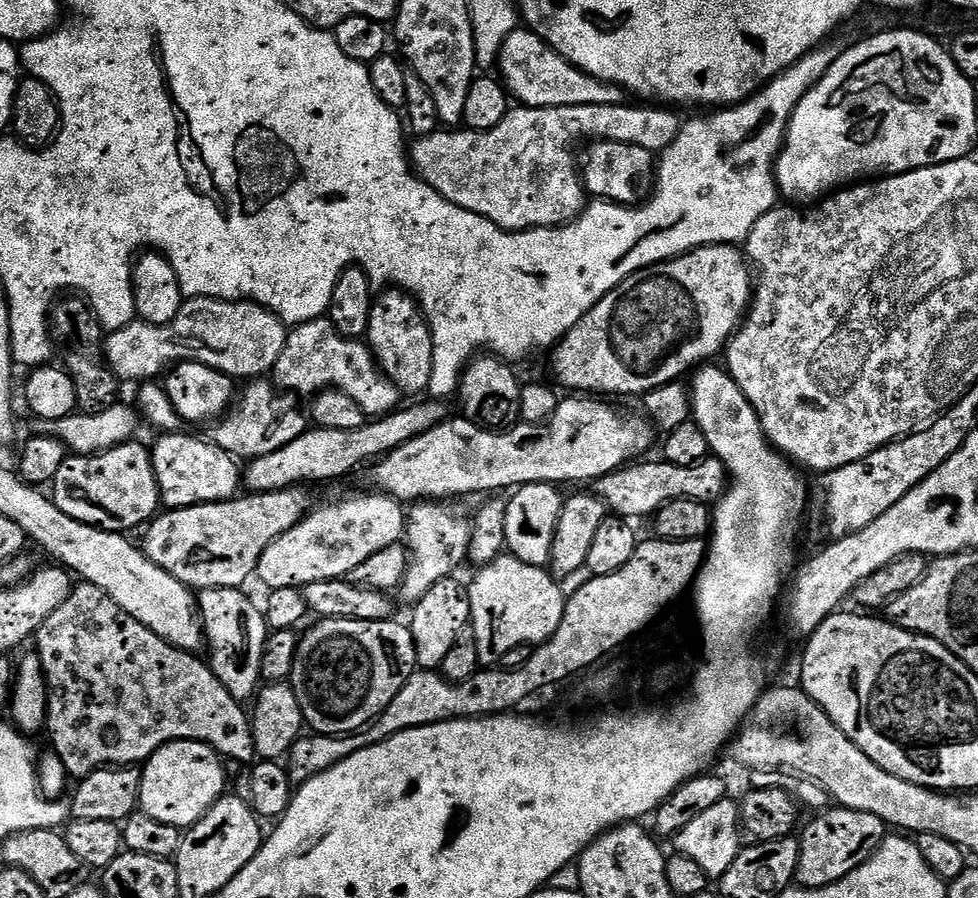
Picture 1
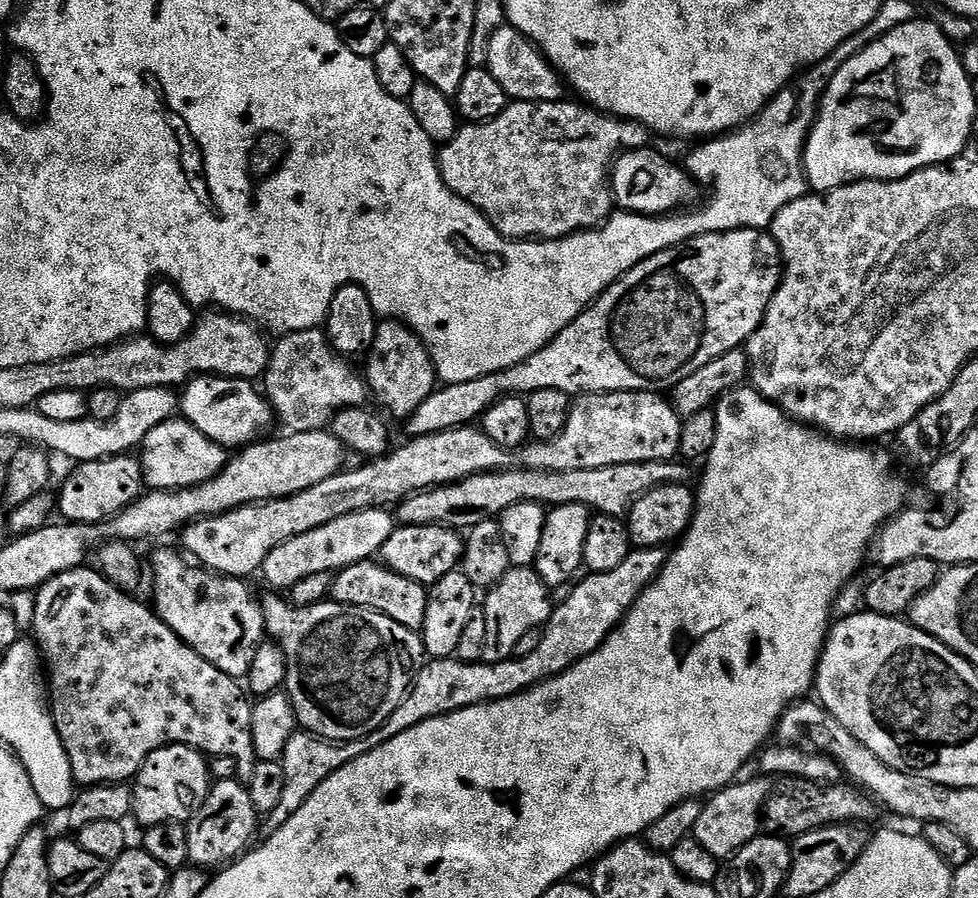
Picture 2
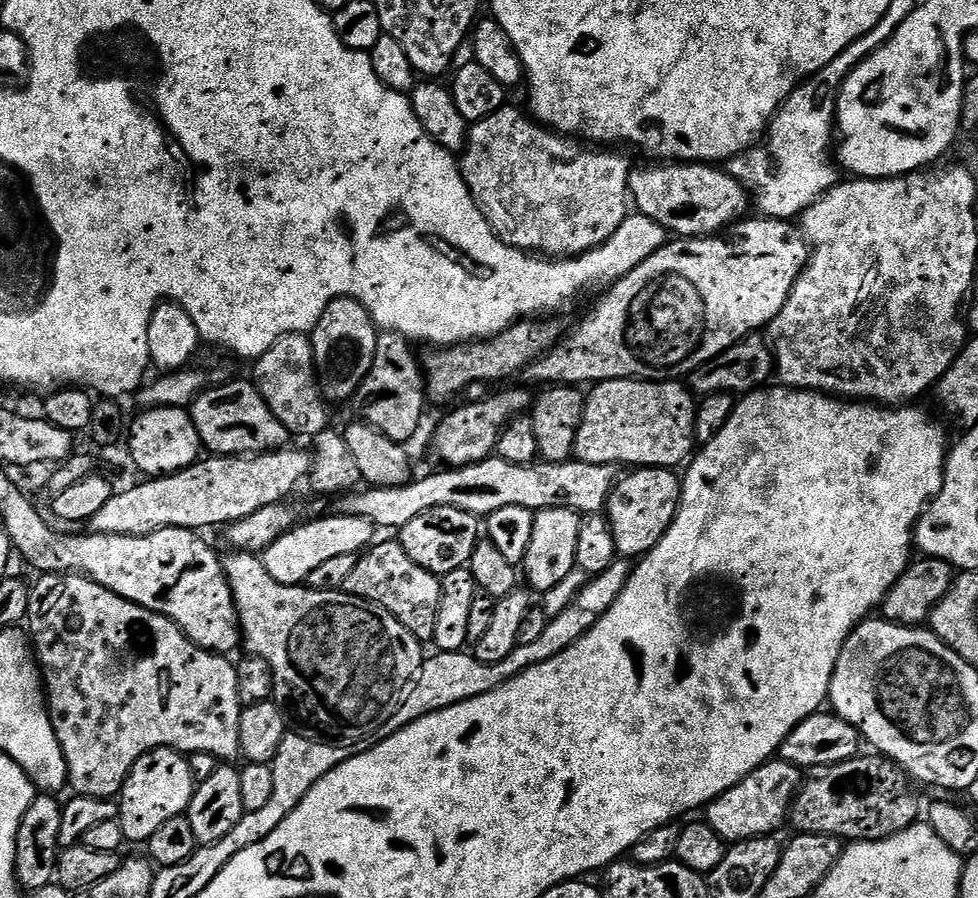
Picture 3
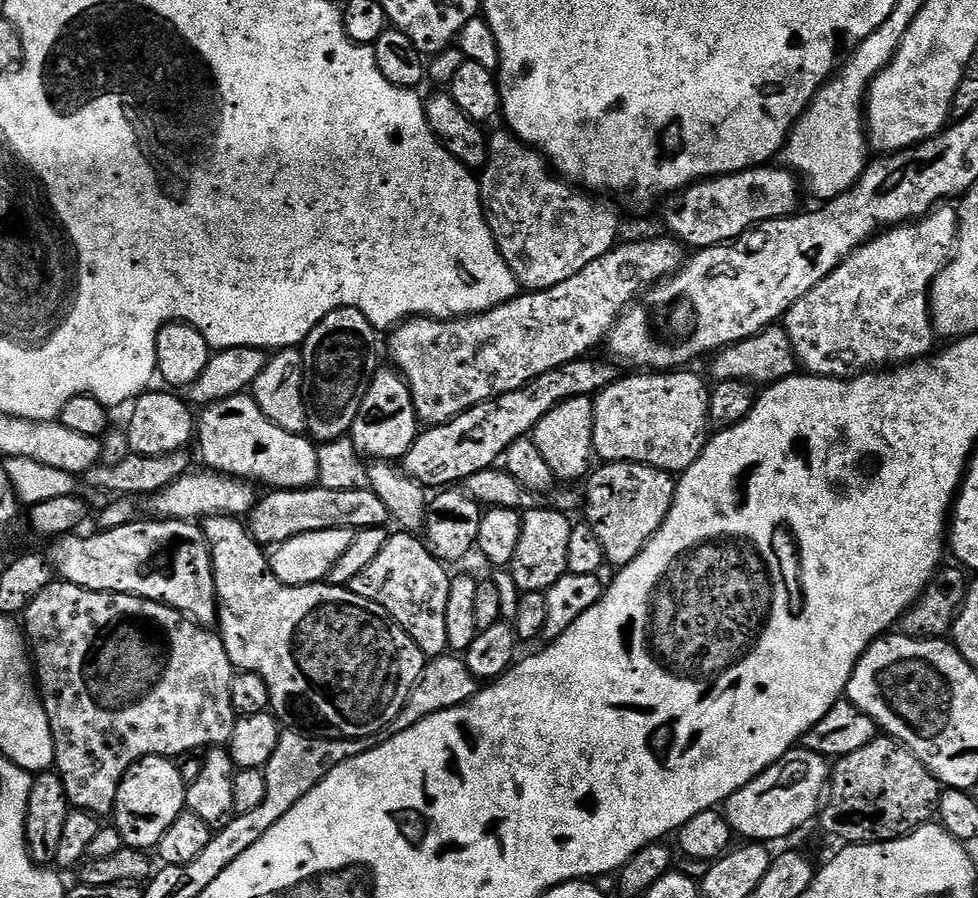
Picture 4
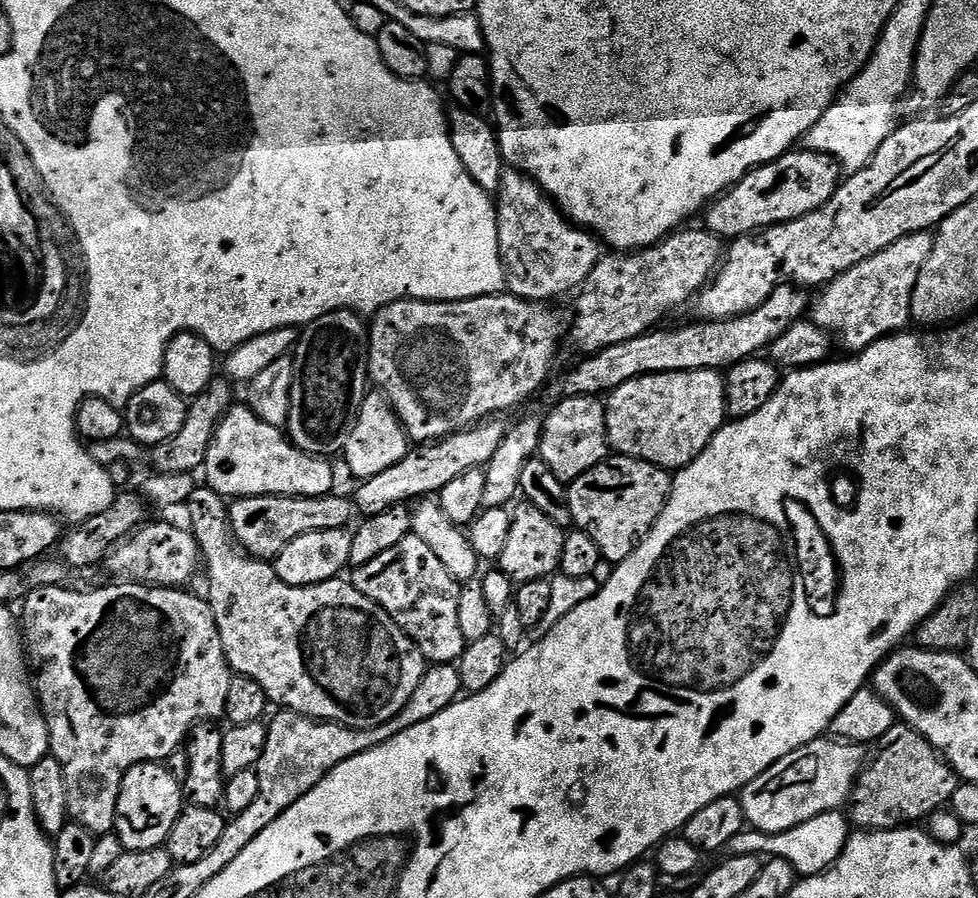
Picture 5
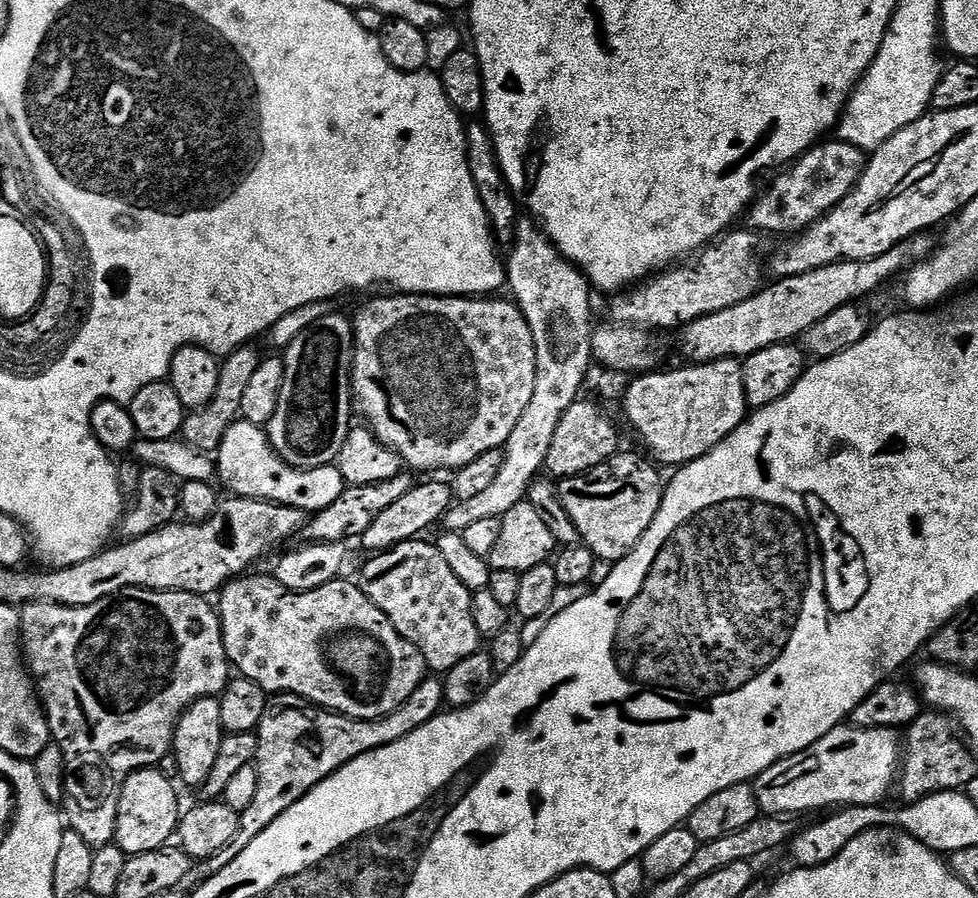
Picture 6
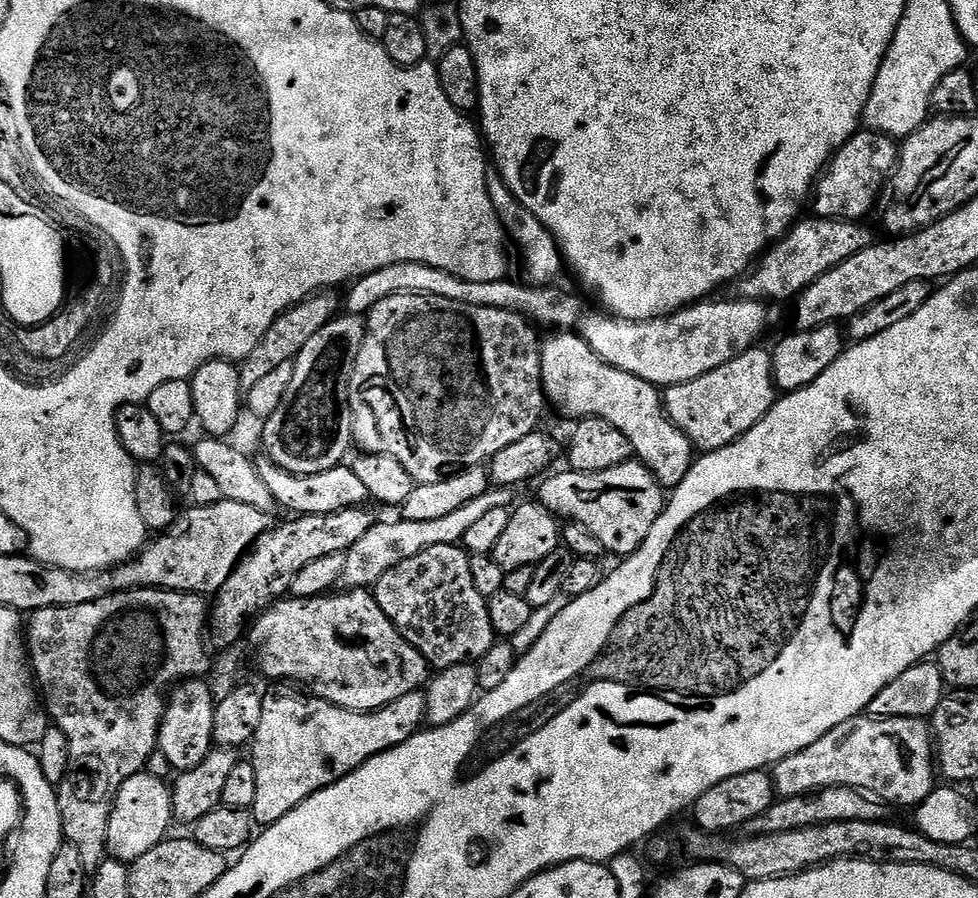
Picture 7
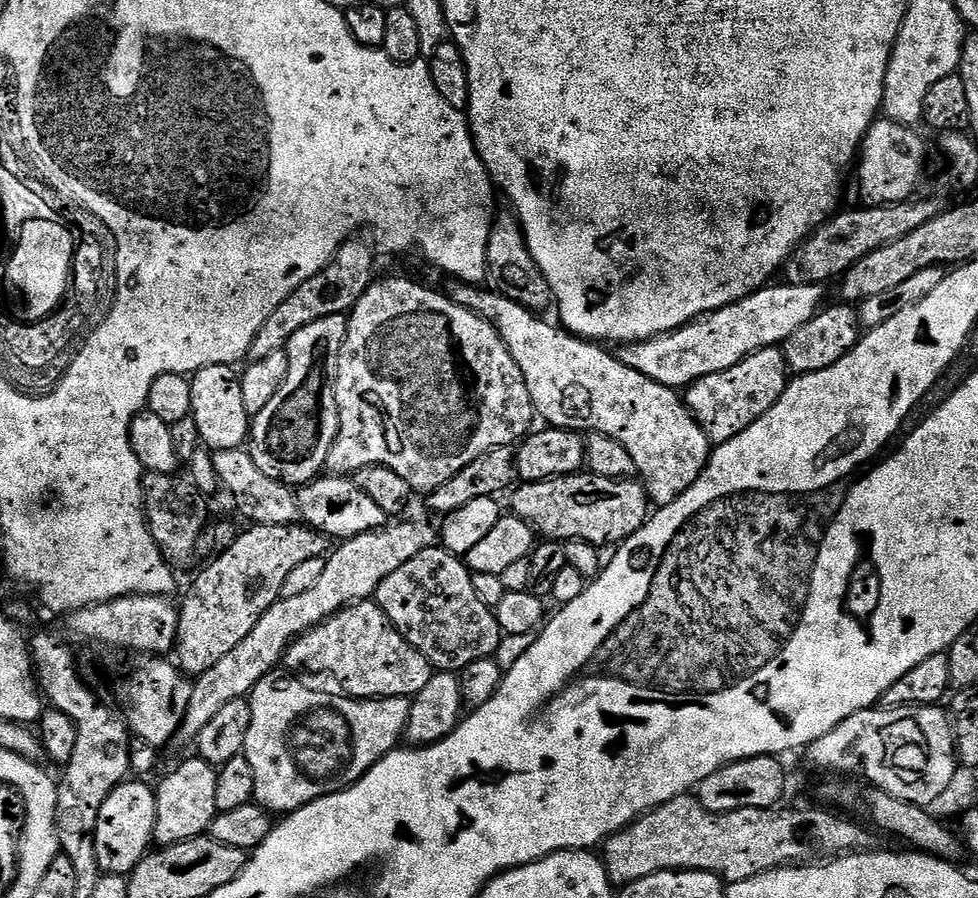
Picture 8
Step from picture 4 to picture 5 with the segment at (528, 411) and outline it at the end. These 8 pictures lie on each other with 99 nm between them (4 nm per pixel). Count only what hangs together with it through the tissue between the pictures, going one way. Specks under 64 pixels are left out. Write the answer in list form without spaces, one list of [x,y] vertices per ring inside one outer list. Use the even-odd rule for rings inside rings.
[[[779,284],[753,312],[747,312],[741,316],[735,316],[729,320],[704,320],[700,324],[690,324],[686,328],[672,328],[666,332],[653,330],[644,335],[634,338],[630,342],[618,342],[618,346],[610,346],[606,350],[597,352],[584,358],[584,361],[573,370],[568,376],[569,396],[599,396],[611,394],[618,386],[630,382],[639,376],[650,374],[662,374],[663,372],[689,372],[690,370],[714,370],[720,372],[735,366],[743,360],[750,360],[759,357],[772,345],[790,326],[794,326],[799,320],[805,319],[810,308],[810,296],[805,289],[794,284]],[[489,418],[465,432],[448,436],[445,440],[437,440],[431,444],[413,447],[398,462],[398,466],[390,466],[390,470],[382,470],[382,474],[374,474],[374,478],[363,481],[354,495],[354,508],[361,517],[377,516],[397,506],[419,501],[421,498],[432,498],[444,489],[446,482],[454,482],[458,474],[466,474],[466,470],[484,468],[494,458],[494,450],[502,446],[506,424],[503,419]]]

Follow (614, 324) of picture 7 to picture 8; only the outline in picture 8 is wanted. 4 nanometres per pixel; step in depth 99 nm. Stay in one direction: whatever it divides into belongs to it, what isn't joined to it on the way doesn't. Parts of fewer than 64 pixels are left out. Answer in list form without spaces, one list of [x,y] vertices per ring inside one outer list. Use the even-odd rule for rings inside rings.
[[[775,284],[760,288],[717,312],[707,312],[678,330],[663,332],[642,343],[623,345],[616,355],[624,365],[646,374],[646,378],[654,378],[654,382],[677,390],[687,389],[706,374],[730,370],[730,366],[738,366],[738,362],[758,350],[783,345],[798,326],[806,326],[825,307],[825,289],[821,285]]]

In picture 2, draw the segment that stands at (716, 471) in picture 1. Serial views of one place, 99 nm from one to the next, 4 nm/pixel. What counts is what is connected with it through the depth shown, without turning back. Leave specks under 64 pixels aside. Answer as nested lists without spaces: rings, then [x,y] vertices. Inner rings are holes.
[[[672,460],[654,462],[622,462],[618,466],[598,466],[598,470],[530,470],[529,468],[501,468],[499,472],[474,474],[453,484],[441,484],[416,492],[395,505],[394,516],[400,524],[430,526],[444,524],[447,528],[467,530],[478,522],[498,518],[515,504],[558,506],[586,506],[601,516],[627,517],[638,498],[650,490],[667,484],[688,484],[692,472],[687,463]]]

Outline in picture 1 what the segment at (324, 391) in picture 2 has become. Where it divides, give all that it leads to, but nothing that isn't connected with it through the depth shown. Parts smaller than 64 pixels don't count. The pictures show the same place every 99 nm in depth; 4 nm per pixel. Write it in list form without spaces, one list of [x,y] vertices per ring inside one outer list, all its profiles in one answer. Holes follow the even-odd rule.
[[[327,318],[295,325],[289,331],[286,346],[282,346],[282,354],[270,376],[277,389],[300,398],[311,398],[317,392],[336,388],[342,394],[350,394],[368,418],[387,416],[402,404],[400,389],[381,372],[367,343],[342,335]]]

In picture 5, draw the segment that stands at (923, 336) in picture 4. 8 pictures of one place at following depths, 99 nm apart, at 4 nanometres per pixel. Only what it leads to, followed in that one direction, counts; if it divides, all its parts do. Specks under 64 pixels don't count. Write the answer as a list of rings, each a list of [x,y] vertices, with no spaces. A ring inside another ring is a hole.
[[[931,231],[898,238],[898,242],[886,246],[874,258],[866,258],[866,262],[843,272],[821,291],[824,293],[817,300],[815,297],[810,319],[832,333],[848,354],[861,352],[882,338],[905,331],[912,320],[914,286],[922,266],[926,266],[926,258],[930,258],[933,239]]]

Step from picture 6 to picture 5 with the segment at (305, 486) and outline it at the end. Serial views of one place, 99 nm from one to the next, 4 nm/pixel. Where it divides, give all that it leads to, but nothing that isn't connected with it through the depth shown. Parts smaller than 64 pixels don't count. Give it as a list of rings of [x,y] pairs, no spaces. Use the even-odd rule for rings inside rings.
[[[233,406],[221,418],[213,440],[209,444],[202,467],[207,487],[225,498],[243,498],[245,496],[297,496],[298,498],[318,498],[327,496],[336,484],[336,472],[329,461],[317,458],[298,450],[281,429],[262,422],[247,406]]]

